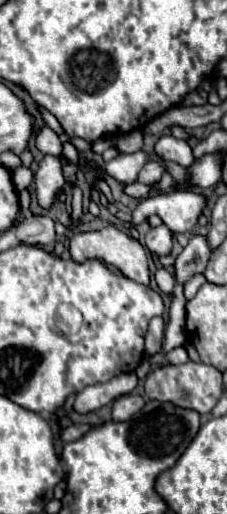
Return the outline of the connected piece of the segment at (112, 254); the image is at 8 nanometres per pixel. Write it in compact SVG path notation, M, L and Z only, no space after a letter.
M106 227L106 229L100 229L100 231L90 231L90 233L76 233L70 241L68 241L68 249L70 249L70 257L72 261L76 263L84 263L88 259L98 259L98 261L104 261L106 265L110 267L116 267L120 269L128 279L136 281L136 283L142 283L142 285L148 285L150 281L150 271L148 271L148 259L146 259L146 253L144 253L144 247L128 237L124 231L116 229L116 227Z

